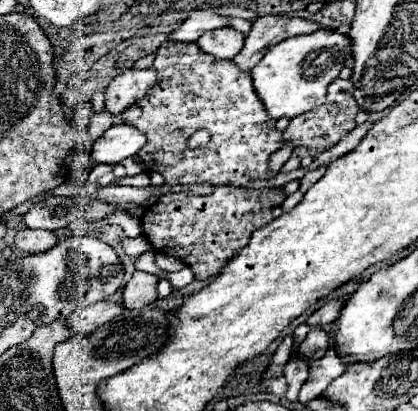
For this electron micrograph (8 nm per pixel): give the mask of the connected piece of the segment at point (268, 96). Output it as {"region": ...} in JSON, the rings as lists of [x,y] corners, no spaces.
{"region":[[[322,28],[322,30],[316,30],[312,34],[300,34],[300,36],[286,38],[280,44],[276,44],[250,70],[250,76],[254,82],[256,94],[258,94],[260,102],[264,104],[264,110],[268,112],[270,118],[278,120],[278,118],[294,118],[294,116],[300,116],[304,112],[310,112],[312,108],[320,108],[320,104],[324,104],[324,100],[326,100],[328,84],[338,78],[338,74],[344,66],[352,66],[352,40],[350,40],[350,36],[340,34],[338,30],[332,30],[332,28],[330,30]]]}

